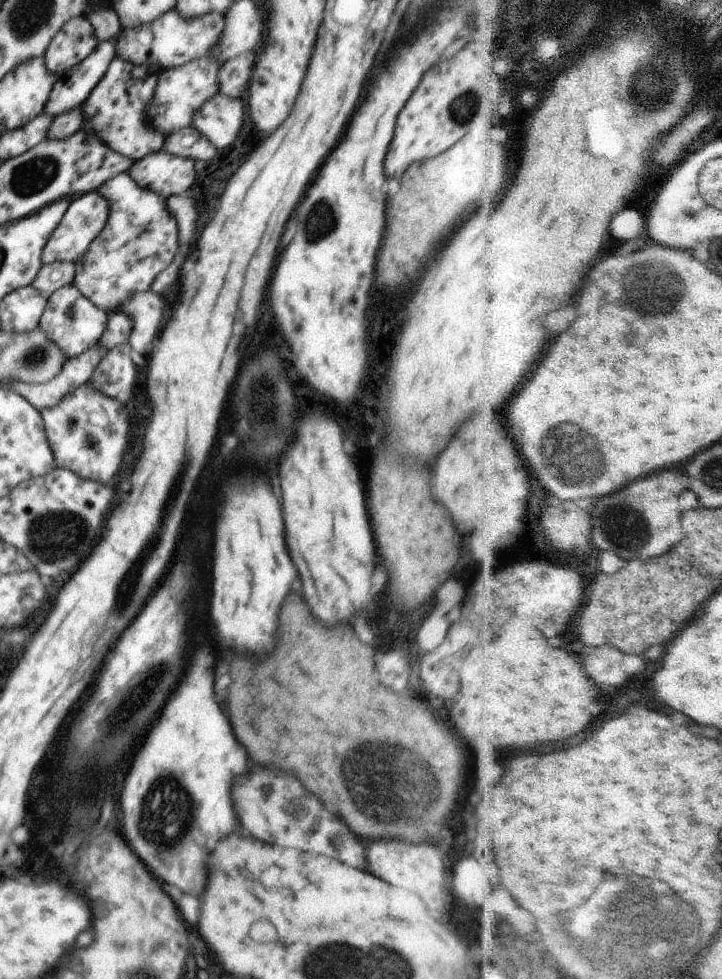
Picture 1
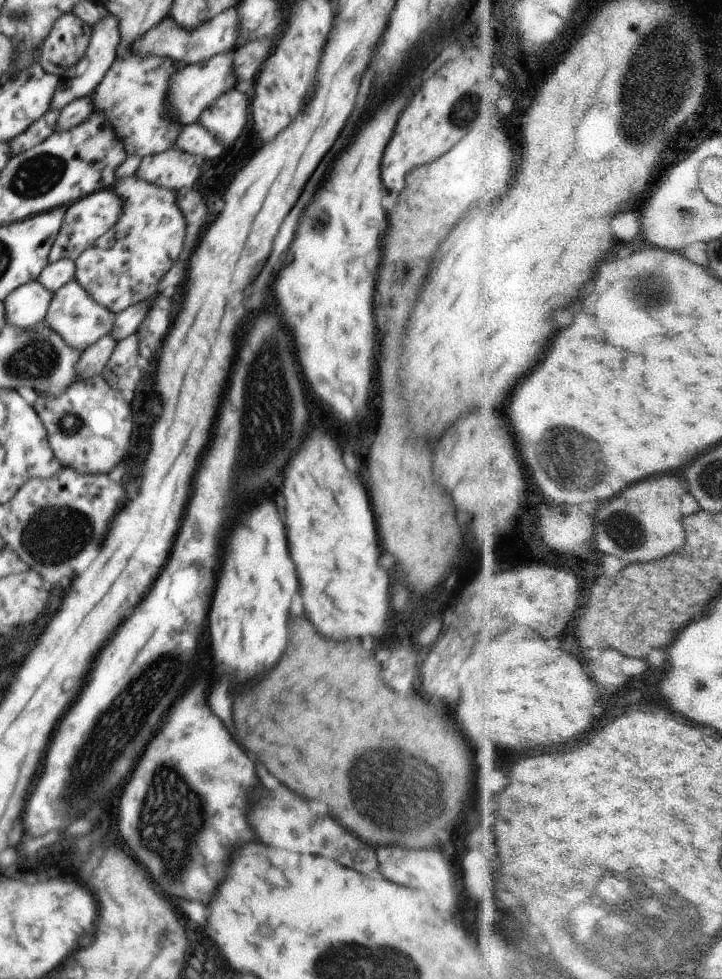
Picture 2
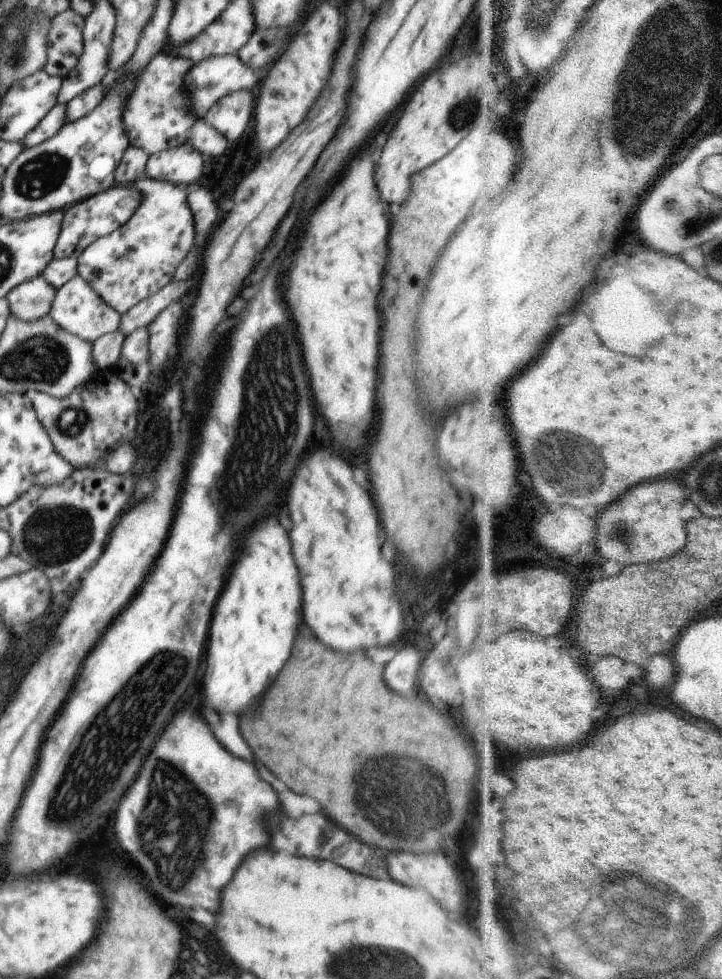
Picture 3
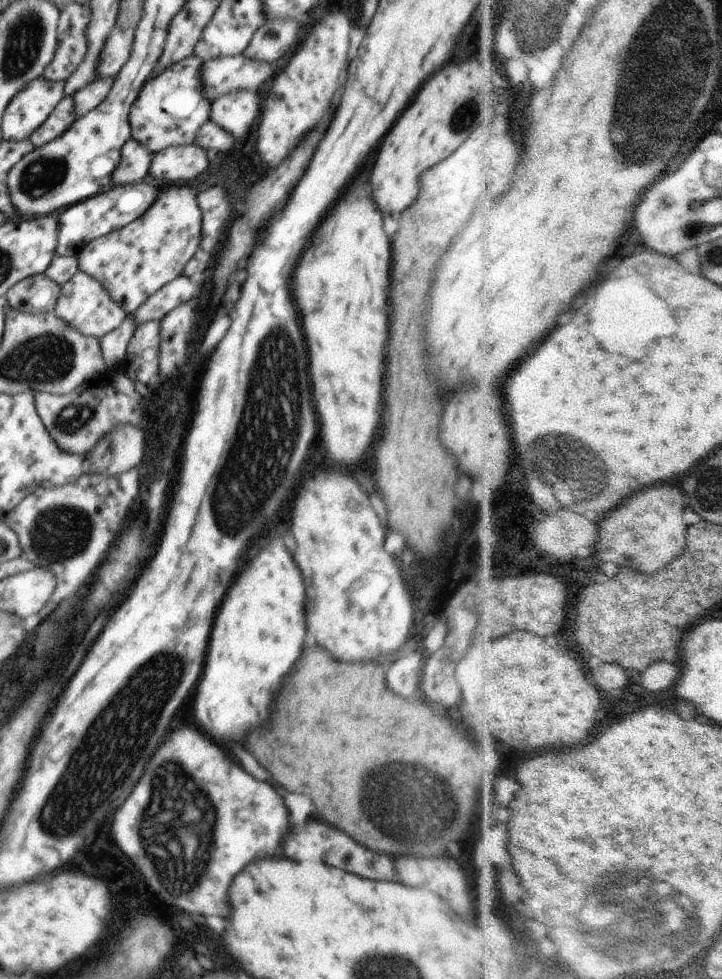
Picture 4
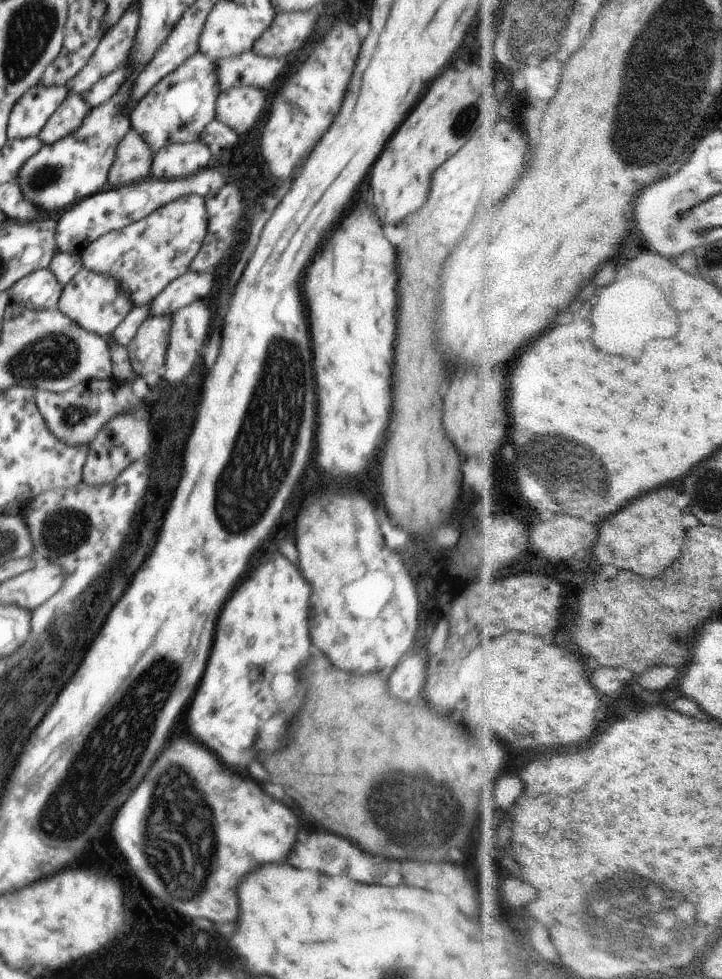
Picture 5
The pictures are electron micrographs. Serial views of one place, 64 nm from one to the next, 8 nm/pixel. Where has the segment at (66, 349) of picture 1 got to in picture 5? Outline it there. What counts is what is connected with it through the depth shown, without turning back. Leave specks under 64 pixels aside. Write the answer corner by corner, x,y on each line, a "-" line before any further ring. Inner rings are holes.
82,268
66,286
63,286
56,307
64,313
64,316
68,316
72,322
80,324
80,328
107,338
124,320
124,317
128,316
132,309
132,302
122,292
120,282
116,278

